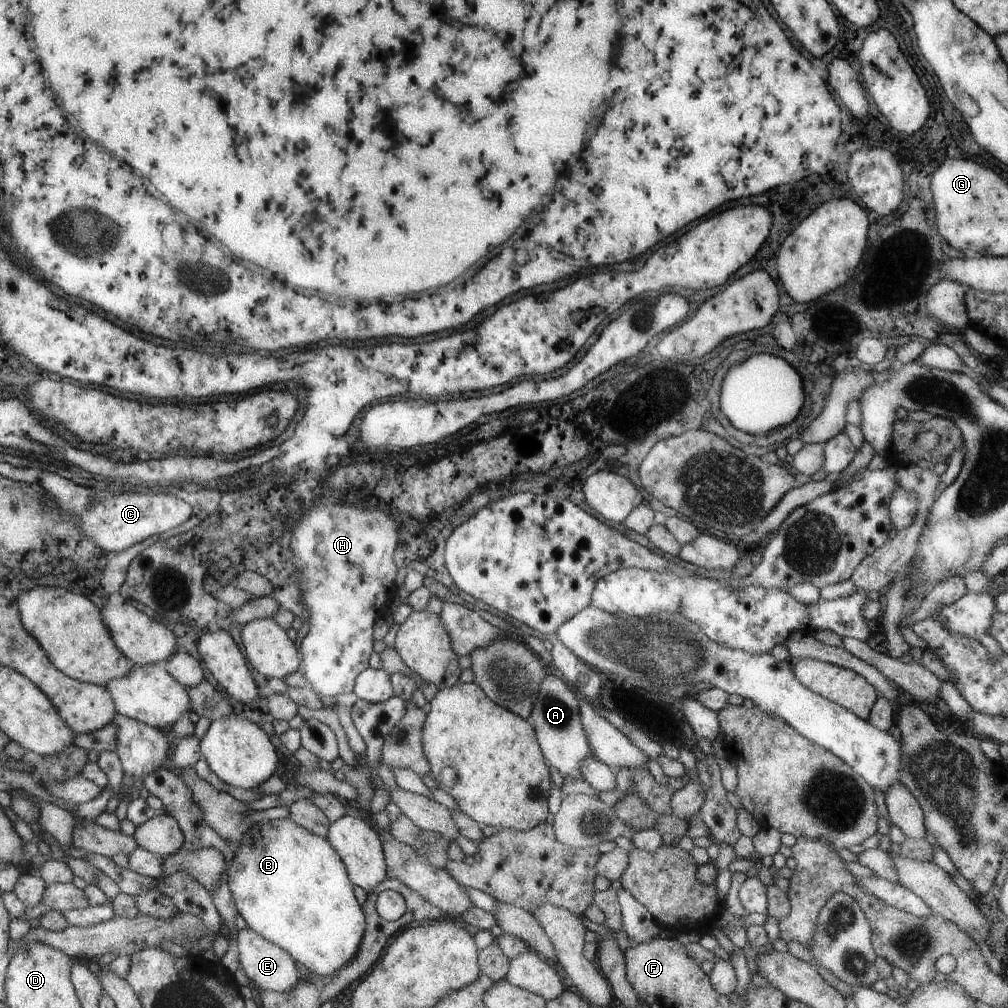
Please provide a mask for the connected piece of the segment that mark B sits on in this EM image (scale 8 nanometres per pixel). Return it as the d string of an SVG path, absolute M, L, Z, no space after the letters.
M291 818L262 821L249 826L249 830L243 834L243 840L241 840L239 848L235 848L232 858L229 860L227 888L229 888L231 893L231 900L235 904L235 910L242 916L246 926L253 929L253 932L257 932L259 936L263 936L265 940L269 940L269 942L277 944L279 948L283 948L294 962L305 966L310 974L315 974L315 976L331 976L335 970L339 971L341 966L345 966L349 960L353 960L353 956L357 954L357 946L359 946L359 942L363 938L365 919L361 905L355 900L353 885L347 876L345 866L343 866L341 858L337 856L337 853L331 848L326 838L321 838L321 836L305 830L303 826L295 824Z

